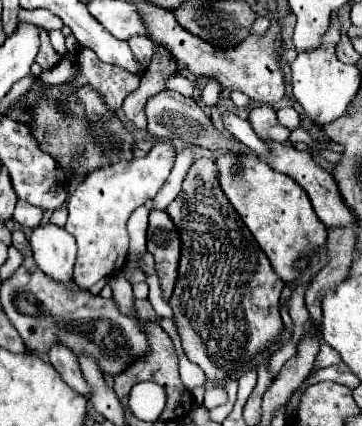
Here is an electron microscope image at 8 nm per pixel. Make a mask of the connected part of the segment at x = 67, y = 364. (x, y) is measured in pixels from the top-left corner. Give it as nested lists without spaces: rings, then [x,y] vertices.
[[[55,342],[49,348],[47,356],[49,356],[49,362],[55,366],[55,370],[59,372],[59,376],[73,390],[77,390],[83,396],[89,396],[89,386],[87,386],[87,382],[81,376],[81,370],[79,370],[79,364],[77,364],[77,356],[67,346],[61,346],[59,342]]]

